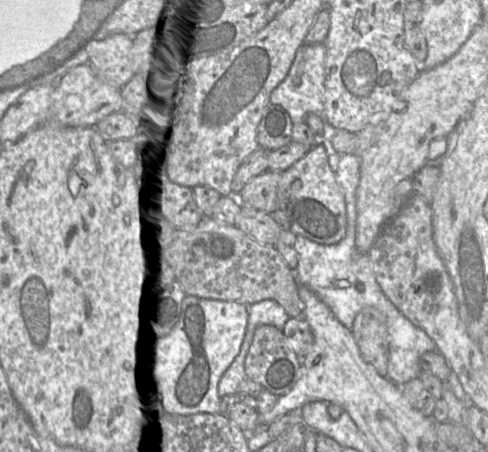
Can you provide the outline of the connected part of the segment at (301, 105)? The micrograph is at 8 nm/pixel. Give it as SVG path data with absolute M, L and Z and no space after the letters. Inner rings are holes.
M324 43L303 44L285 79L271 92L270 103L280 105L289 114L293 124L305 122L308 114L315 113L322 117L324 110L326 47Z

